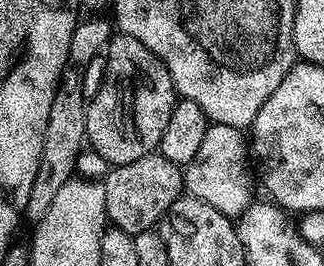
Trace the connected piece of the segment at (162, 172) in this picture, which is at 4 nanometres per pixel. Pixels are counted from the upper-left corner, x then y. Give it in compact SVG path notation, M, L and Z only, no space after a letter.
M159 153L139 157L139 161L127 161L127 165L113 167L103 179L107 193L107 219L110 224L138 235L152 231L171 209L173 202L183 193L185 177L178 164L167 161Z

